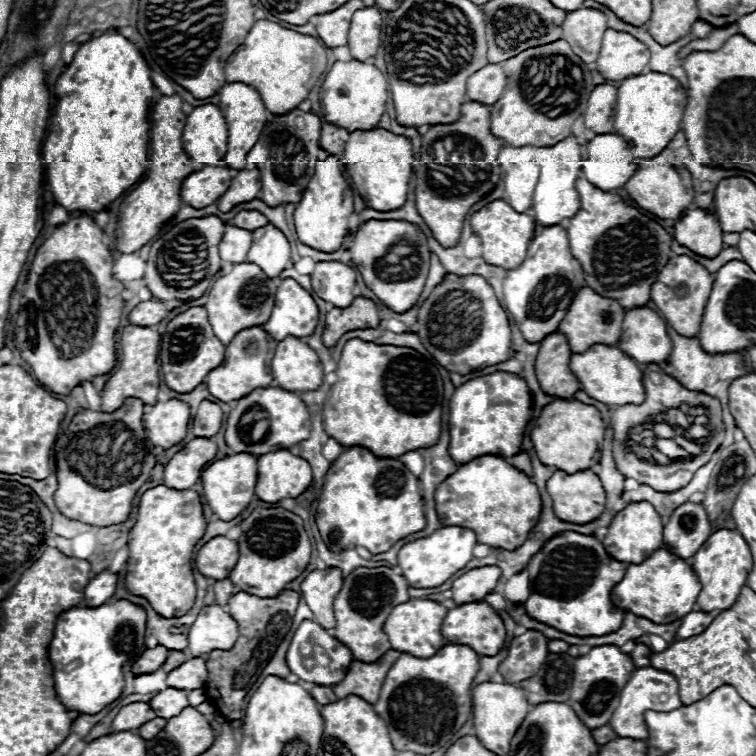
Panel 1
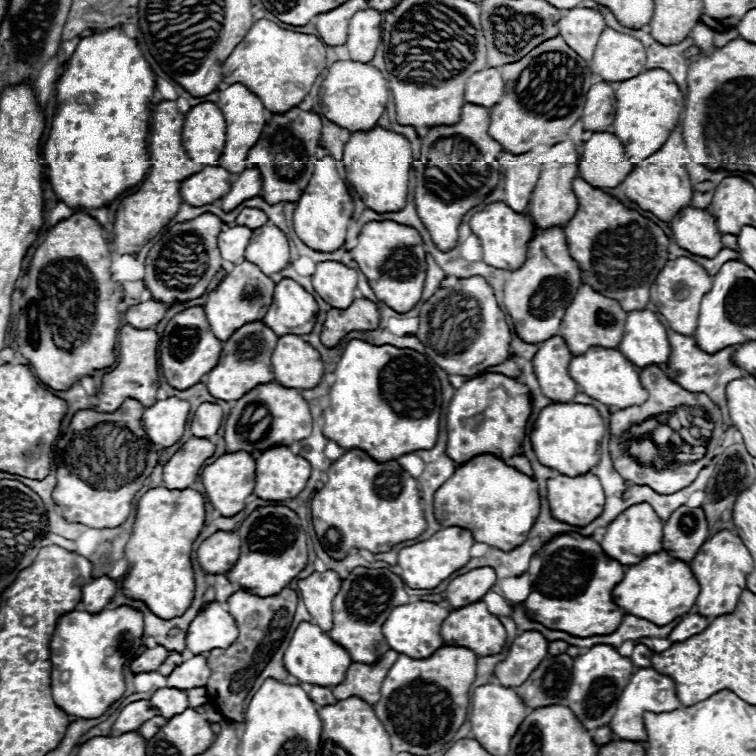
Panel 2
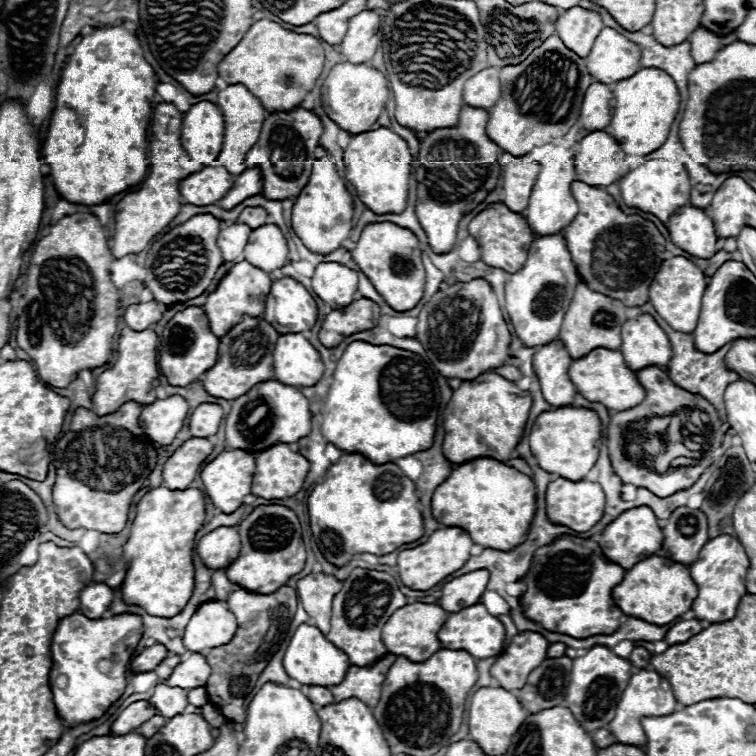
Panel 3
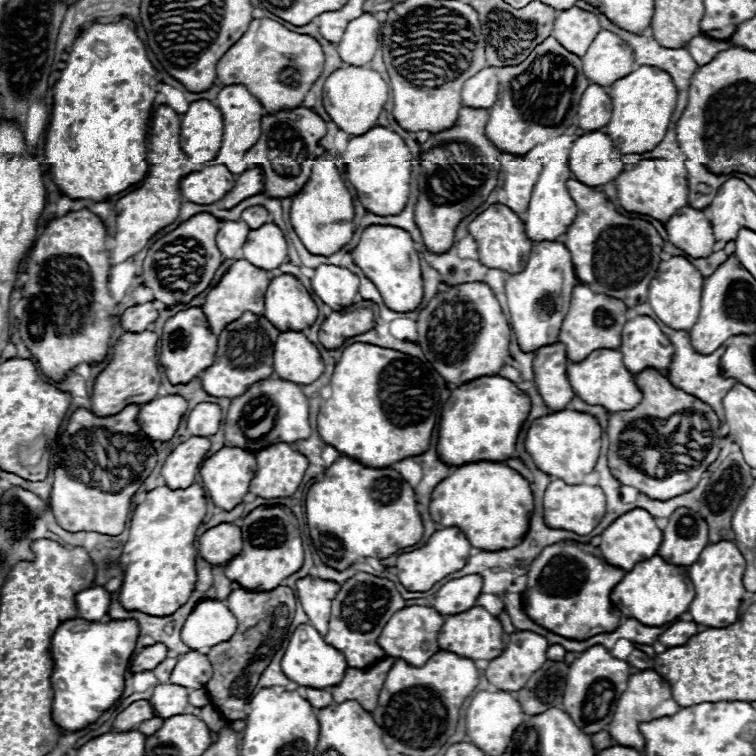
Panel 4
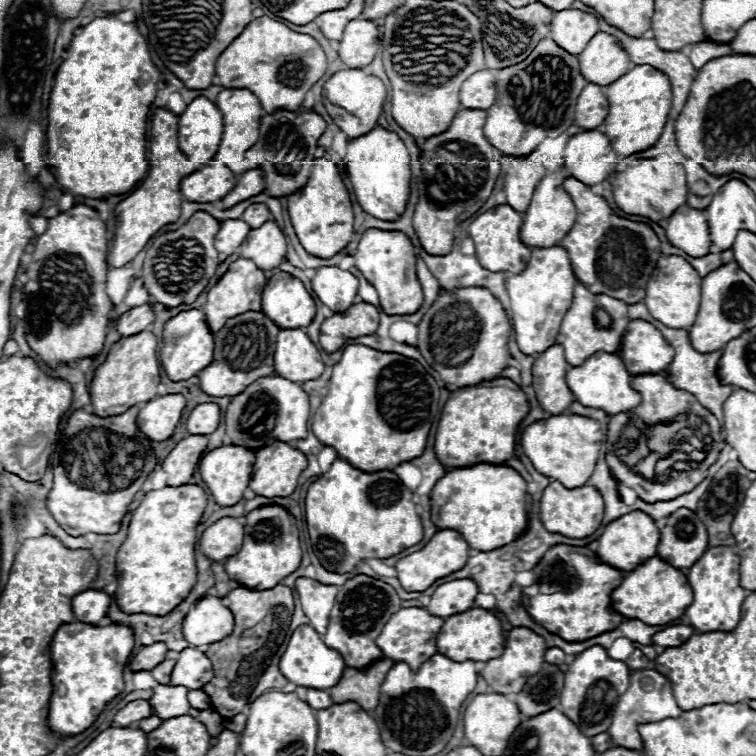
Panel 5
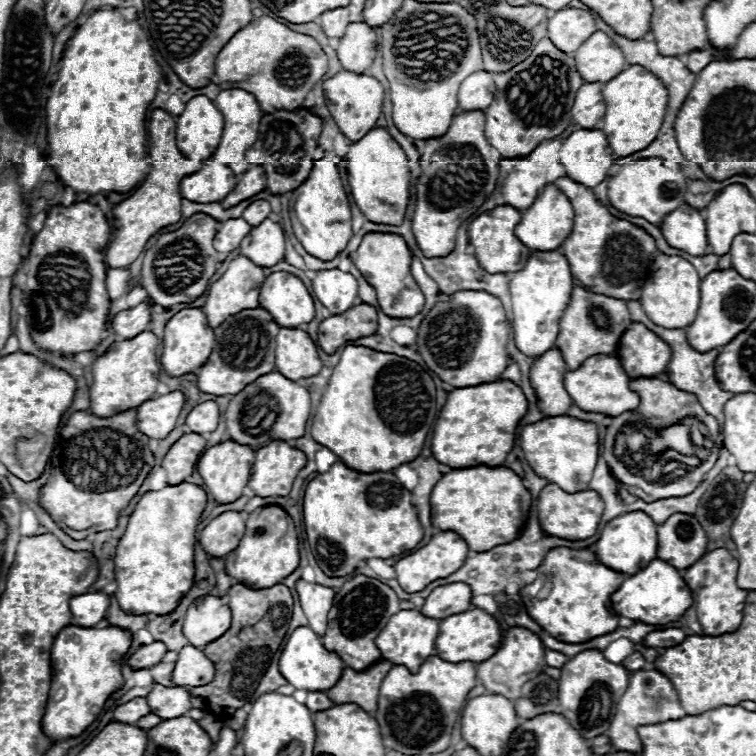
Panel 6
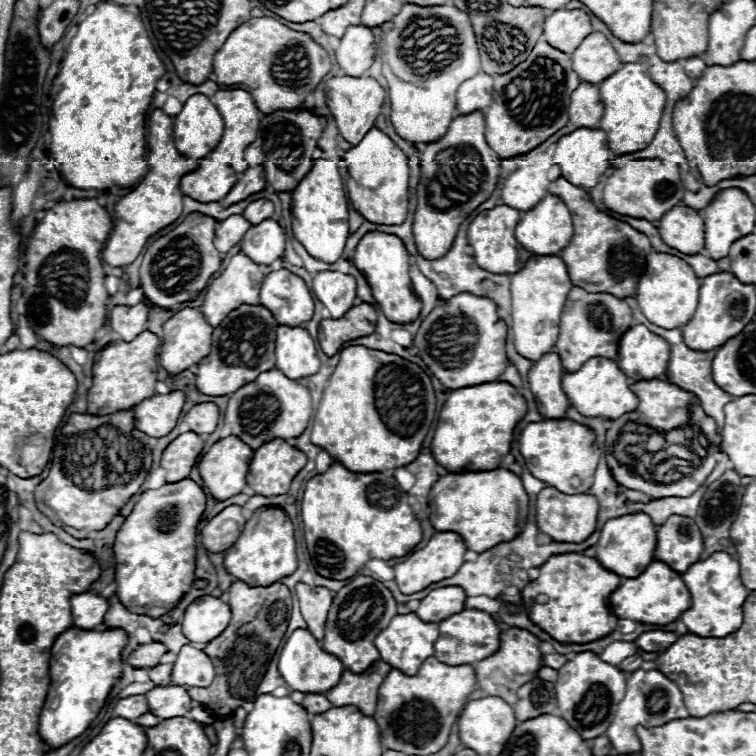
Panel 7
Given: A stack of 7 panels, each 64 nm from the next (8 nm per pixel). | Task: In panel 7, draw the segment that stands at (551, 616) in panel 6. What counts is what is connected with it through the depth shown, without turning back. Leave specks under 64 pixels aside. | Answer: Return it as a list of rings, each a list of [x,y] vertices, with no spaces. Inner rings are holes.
[[[566,552],[566,554],[552,554],[540,568],[538,580],[530,582],[522,590],[524,606],[530,614],[530,620],[548,632],[558,642],[566,644],[582,644],[592,642],[594,638],[602,638],[616,630],[616,614],[612,614],[608,598],[620,586],[622,576],[606,570],[596,558],[588,558],[582,554]],[[546,594],[548,602],[538,604],[536,596]]]

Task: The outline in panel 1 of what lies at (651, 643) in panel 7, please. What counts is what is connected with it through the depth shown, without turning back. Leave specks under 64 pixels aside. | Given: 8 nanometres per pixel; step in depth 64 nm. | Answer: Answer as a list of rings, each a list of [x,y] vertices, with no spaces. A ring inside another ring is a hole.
[[[694,610],[694,612],[686,614],[678,628],[678,638],[690,638],[690,636],[704,632],[710,626],[710,622],[714,620],[714,616],[716,616],[716,612],[702,612],[702,610]]]

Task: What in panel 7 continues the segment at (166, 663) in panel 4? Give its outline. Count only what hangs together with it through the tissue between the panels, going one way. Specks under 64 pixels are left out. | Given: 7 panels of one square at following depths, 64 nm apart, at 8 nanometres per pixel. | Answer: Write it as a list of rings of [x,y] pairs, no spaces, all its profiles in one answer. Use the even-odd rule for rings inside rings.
[[[158,664],[150,668],[150,680],[156,686],[170,686],[170,674],[172,674],[172,664]]]

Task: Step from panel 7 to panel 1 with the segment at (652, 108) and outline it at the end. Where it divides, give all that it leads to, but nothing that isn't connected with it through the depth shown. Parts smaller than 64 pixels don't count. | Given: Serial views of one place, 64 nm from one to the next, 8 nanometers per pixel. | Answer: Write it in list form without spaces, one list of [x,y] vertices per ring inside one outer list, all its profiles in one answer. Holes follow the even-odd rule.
[[[648,72],[626,78],[618,88],[618,102],[614,110],[614,132],[622,134],[622,138],[630,142],[630,150],[634,150],[636,160],[654,158],[668,146],[668,142],[680,130],[686,104],[688,104],[686,90],[676,78],[668,74]]]

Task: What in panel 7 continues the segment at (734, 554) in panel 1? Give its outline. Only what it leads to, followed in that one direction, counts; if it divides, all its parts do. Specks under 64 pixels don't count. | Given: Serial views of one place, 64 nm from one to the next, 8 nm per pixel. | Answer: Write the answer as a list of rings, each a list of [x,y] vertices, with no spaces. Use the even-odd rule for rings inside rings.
[[[714,552],[706,560],[698,560],[686,572],[682,572],[682,580],[692,594],[692,606],[680,616],[680,620],[692,634],[702,638],[722,638],[742,626],[742,606],[750,590],[740,582],[738,560],[726,552]]]

